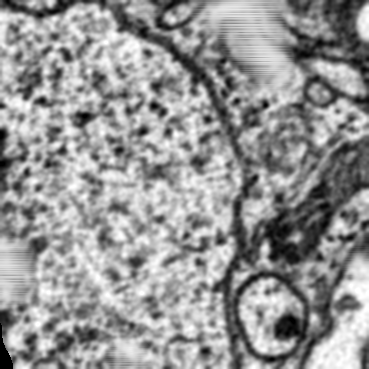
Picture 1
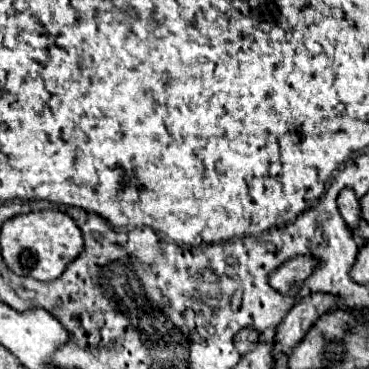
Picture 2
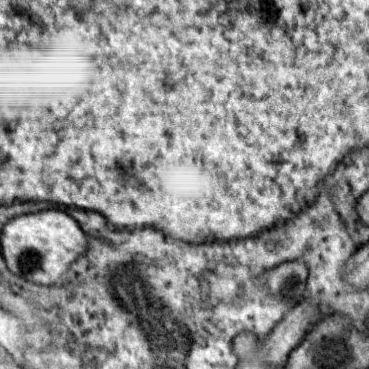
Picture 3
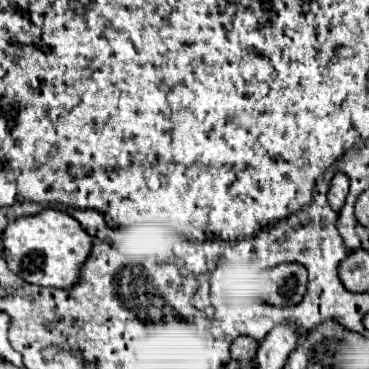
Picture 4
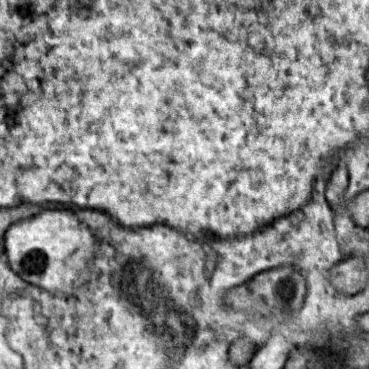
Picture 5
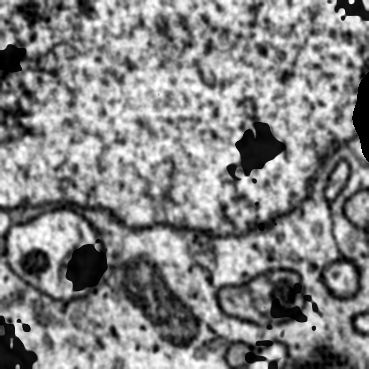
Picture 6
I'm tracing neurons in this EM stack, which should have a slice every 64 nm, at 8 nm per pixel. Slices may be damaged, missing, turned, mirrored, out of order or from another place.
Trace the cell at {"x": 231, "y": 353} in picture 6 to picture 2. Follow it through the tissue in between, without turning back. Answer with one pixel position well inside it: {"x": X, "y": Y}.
{"x": 247, "y": 340}

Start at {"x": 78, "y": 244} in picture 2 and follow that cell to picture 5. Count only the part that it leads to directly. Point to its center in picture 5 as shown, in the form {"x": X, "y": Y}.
{"x": 56, "y": 250}

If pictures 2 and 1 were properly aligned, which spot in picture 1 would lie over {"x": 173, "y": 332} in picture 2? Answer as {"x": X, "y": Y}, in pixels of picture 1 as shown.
{"x": 331, "y": 166}

